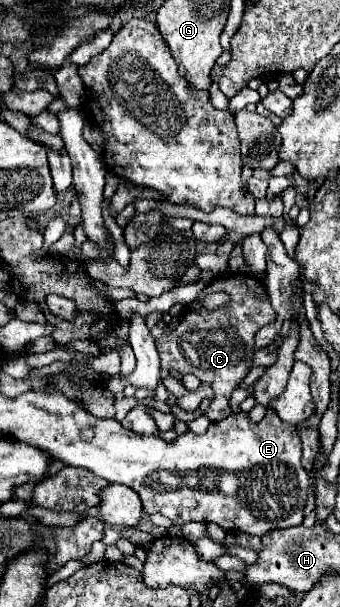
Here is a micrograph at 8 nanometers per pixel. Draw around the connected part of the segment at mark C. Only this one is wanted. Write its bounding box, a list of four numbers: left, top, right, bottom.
[157,272,275,421]

